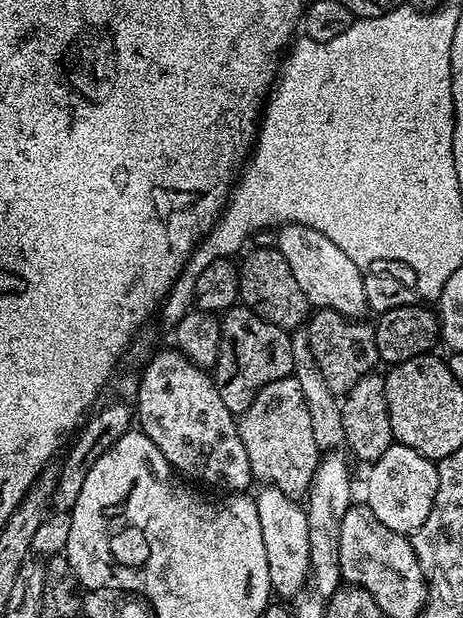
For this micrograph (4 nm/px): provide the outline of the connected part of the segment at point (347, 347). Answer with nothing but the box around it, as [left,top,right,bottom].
[305,307,380,393]

